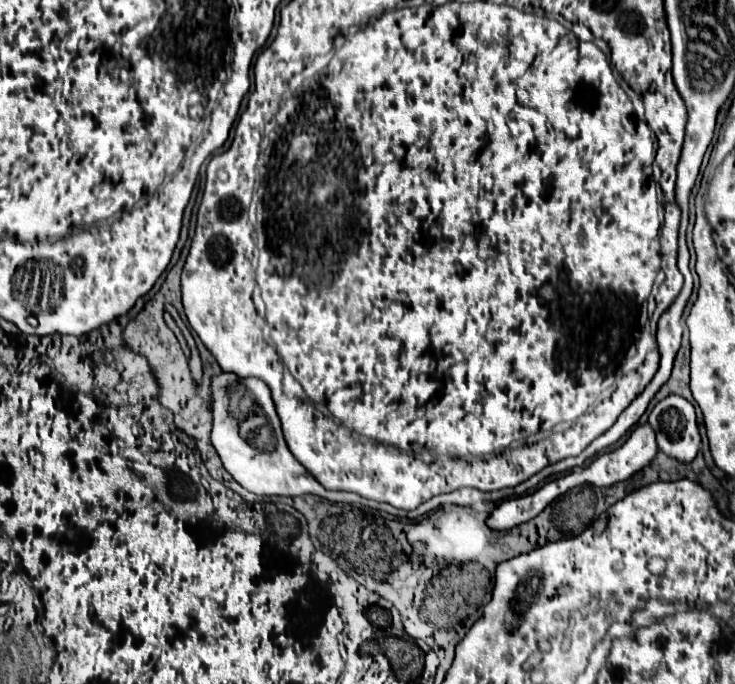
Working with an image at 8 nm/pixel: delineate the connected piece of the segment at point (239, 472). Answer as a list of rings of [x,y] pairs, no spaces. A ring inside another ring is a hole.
[[[222,373],[218,377],[212,379],[212,417],[214,417],[214,427],[212,427],[212,445],[216,449],[216,453],[222,459],[222,465],[226,471],[230,471],[230,475],[248,491],[256,493],[256,495],[280,495],[280,497],[298,497],[298,495],[318,495],[322,499],[328,499],[332,503],[360,503],[372,509],[380,509],[386,513],[392,513],[396,517],[408,517],[408,519],[416,519],[424,513],[428,513],[430,509],[434,509],[434,503],[426,501],[422,503],[418,509],[414,511],[400,511],[390,507],[388,503],[378,503],[378,501],[370,501],[364,499],[356,493],[346,493],[346,491],[328,491],[324,489],[290,453],[290,449],[286,447],[286,441],[282,437],[282,429],[280,429],[280,419],[274,411],[274,403],[268,397],[270,393],[260,393],[260,391],[268,391],[268,387],[260,381],[260,379],[240,379],[232,373]],[[230,399],[236,399],[236,403],[240,401],[240,405],[228,405]],[[244,407],[252,409],[252,431],[240,433],[240,419],[248,419],[248,415],[244,417]]]

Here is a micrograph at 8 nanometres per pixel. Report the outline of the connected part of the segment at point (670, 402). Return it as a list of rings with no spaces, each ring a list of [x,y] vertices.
[[[670,395],[658,401],[650,413],[650,425],[662,453],[682,463],[694,461],[700,449],[700,431],[694,407],[684,397]]]

